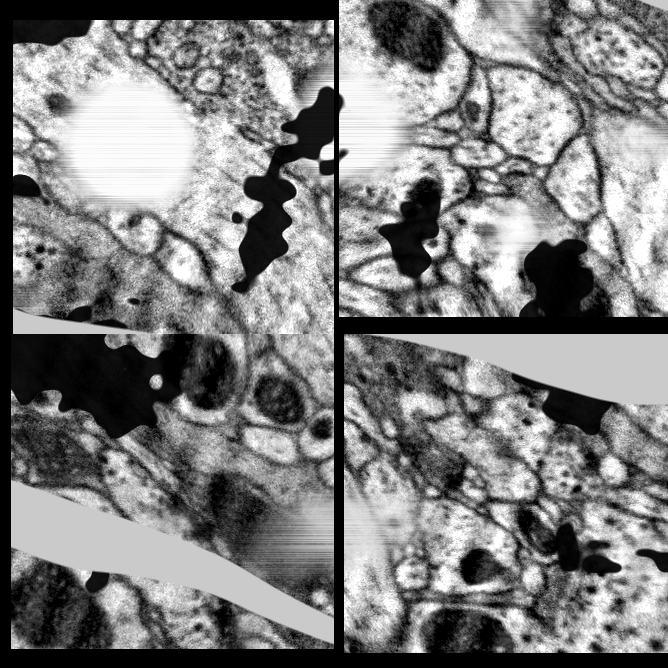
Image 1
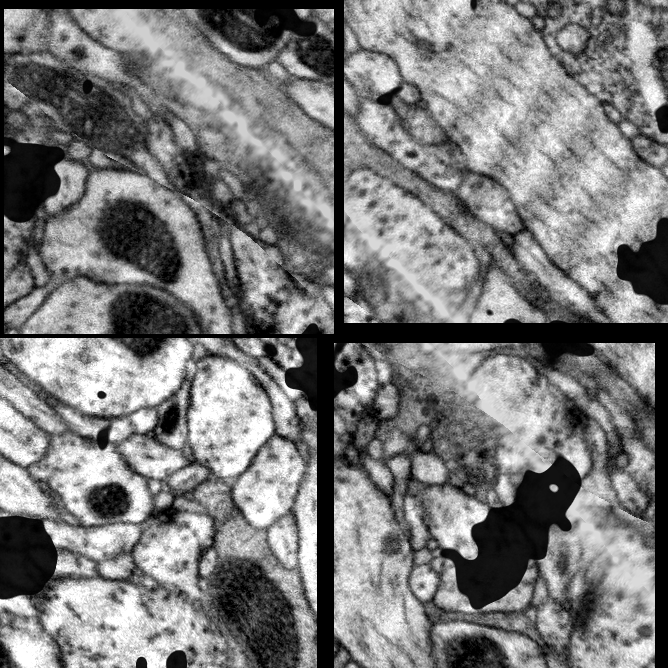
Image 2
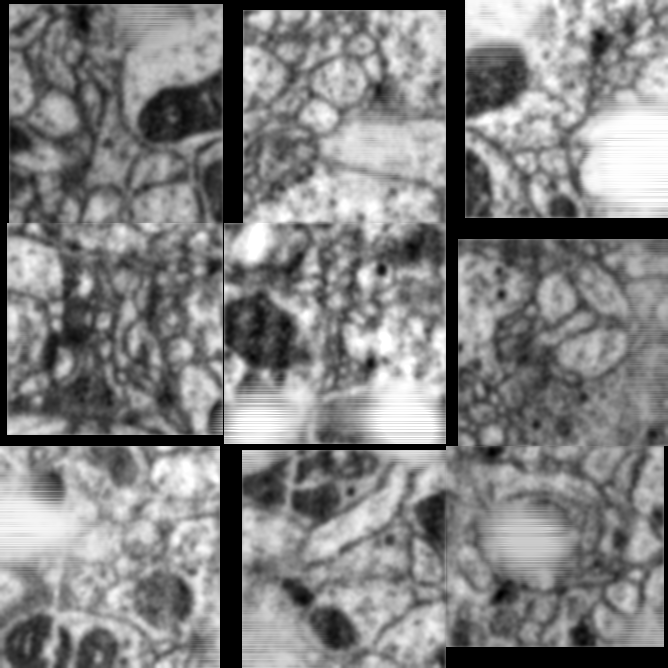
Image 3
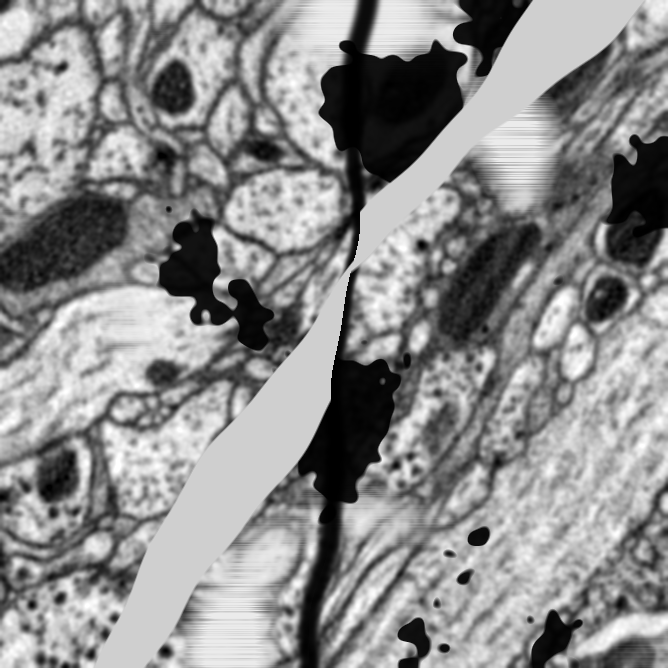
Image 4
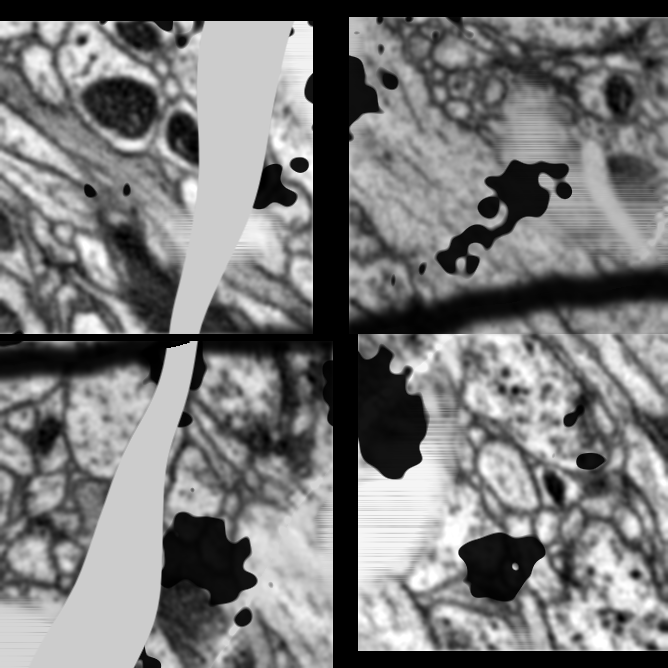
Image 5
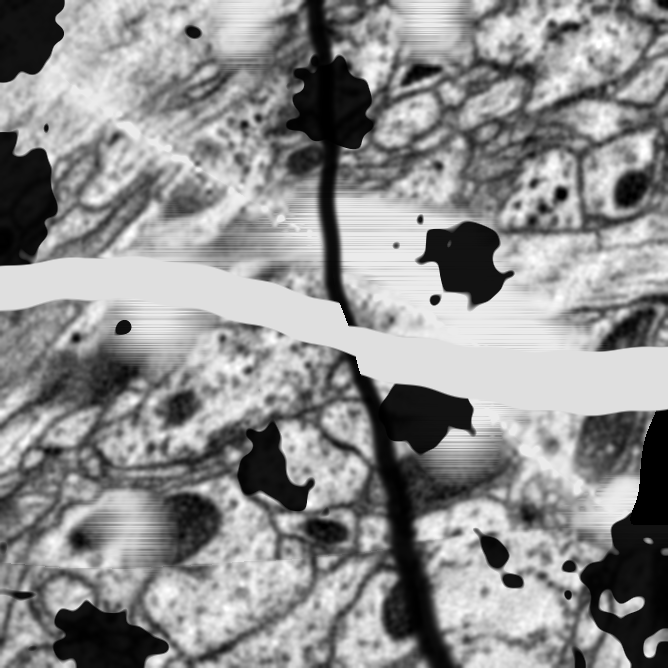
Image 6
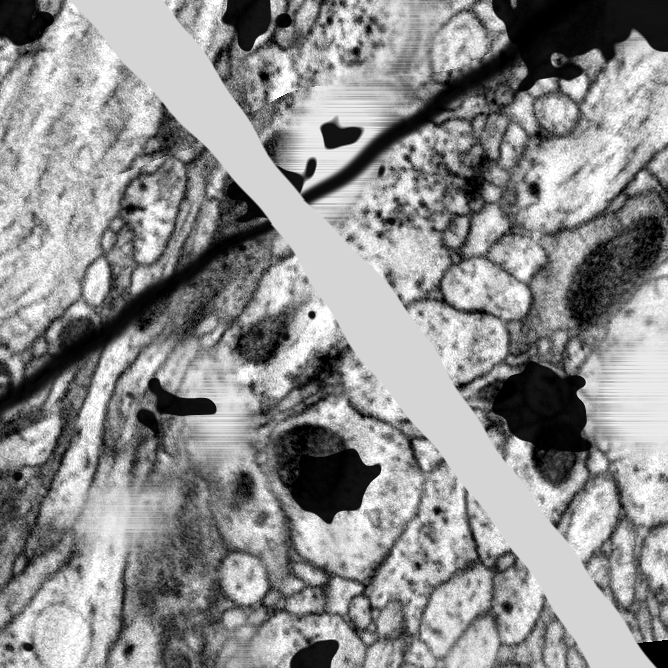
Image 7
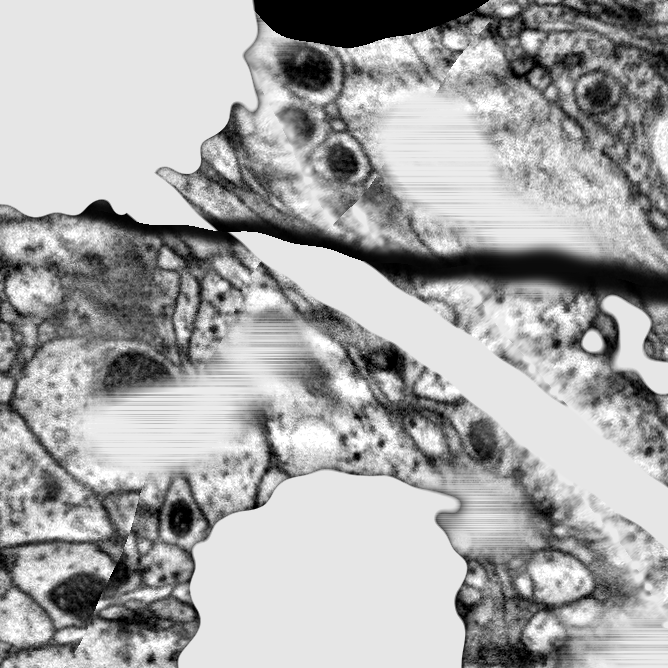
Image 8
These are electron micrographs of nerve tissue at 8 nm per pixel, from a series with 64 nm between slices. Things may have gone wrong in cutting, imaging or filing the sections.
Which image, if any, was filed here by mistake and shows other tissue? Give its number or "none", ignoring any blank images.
3

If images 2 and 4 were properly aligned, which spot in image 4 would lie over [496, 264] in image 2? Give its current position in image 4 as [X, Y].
[407, 501]

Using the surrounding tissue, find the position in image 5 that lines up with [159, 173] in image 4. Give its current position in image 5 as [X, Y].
[54, 525]

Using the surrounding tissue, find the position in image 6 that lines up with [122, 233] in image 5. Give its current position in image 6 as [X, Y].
[39, 402]

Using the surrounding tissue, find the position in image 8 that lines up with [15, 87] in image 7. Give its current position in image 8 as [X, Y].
[601, 179]

